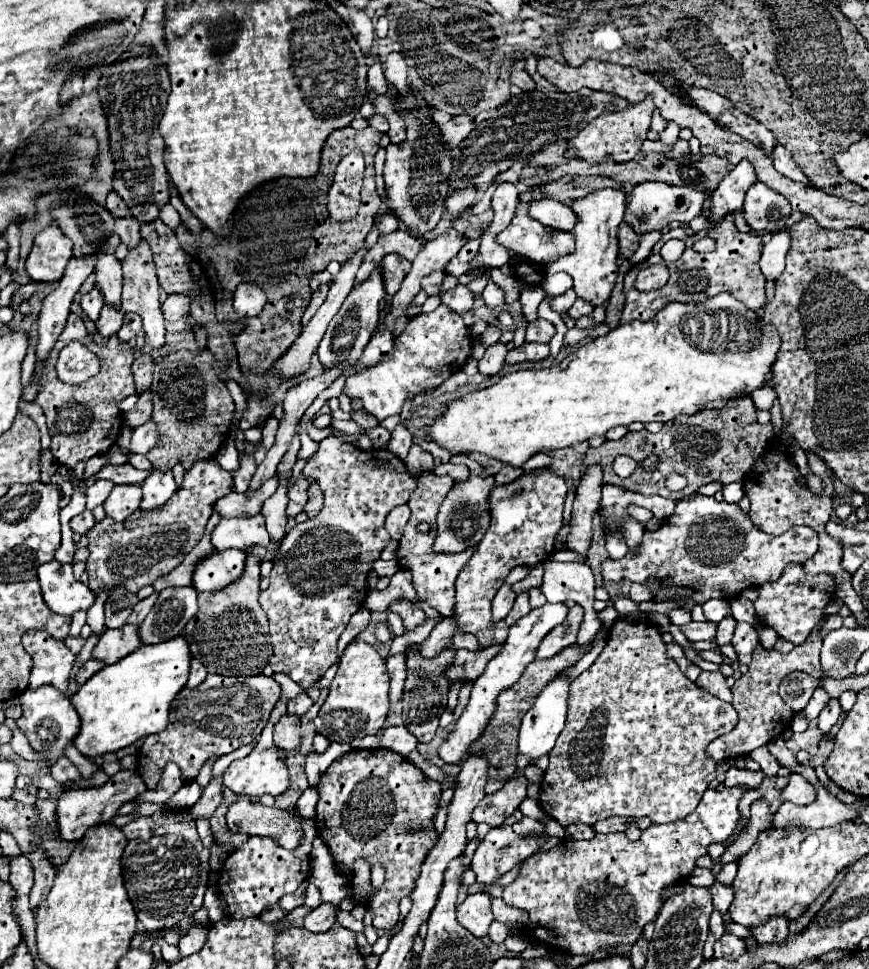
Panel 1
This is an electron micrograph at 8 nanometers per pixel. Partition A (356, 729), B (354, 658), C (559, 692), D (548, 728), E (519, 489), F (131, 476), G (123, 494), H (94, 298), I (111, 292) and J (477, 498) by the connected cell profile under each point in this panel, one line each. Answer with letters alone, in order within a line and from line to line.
A B
C D
E
F
G
H
I
J

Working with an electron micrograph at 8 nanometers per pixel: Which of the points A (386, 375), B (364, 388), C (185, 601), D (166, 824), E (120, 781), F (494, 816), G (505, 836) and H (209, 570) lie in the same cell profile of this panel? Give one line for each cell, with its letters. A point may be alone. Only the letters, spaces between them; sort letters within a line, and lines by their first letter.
A B
C
D
E
F
G
H

